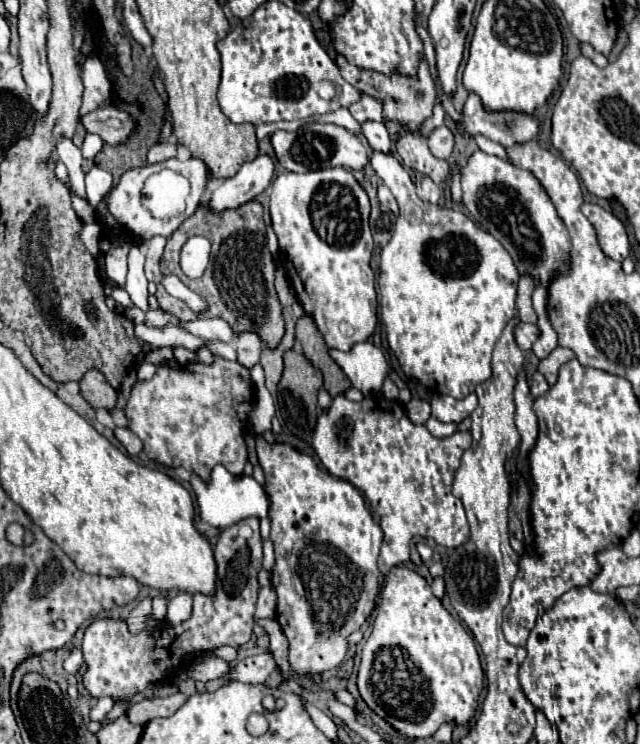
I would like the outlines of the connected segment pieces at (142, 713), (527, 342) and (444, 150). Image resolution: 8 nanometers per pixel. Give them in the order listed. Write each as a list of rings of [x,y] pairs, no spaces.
[[[178,692],[178,694],[172,694],[168,698],[144,698],[142,702],[136,702],[128,716],[134,724],[146,724],[154,718],[162,718],[162,716],[172,716],[182,704],[186,704],[188,696]]]
[[[520,322],[520,324],[516,326],[516,342],[518,342],[518,346],[520,346],[522,350],[530,350],[538,336],[540,336],[540,332],[538,332],[538,326],[534,326],[534,324],[524,324],[524,322]]]
[[[446,126],[436,128],[428,138],[428,148],[436,158],[446,160],[454,148],[454,134]]]

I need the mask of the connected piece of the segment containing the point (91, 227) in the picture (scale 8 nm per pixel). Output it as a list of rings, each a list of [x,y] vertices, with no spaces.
[[[90,222],[82,228],[82,232],[78,232],[78,238],[82,240],[82,244],[88,248],[88,252],[92,256],[98,256],[100,254],[100,248],[98,248],[98,239],[102,233],[102,224],[96,224],[96,222]]]

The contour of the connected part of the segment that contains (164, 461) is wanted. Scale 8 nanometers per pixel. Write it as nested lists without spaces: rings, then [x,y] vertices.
[[[214,358],[214,364],[210,366],[194,362],[178,370],[158,368],[152,380],[136,382],[132,388],[132,396],[126,404],[126,416],[128,416],[128,428],[142,440],[148,458],[170,468],[184,466],[188,472],[196,472],[200,478],[206,480],[216,464],[222,464],[228,472],[234,472],[234,476],[242,474],[246,464],[246,444],[242,428],[246,424],[252,406],[254,406],[254,384],[248,370],[236,362]]]

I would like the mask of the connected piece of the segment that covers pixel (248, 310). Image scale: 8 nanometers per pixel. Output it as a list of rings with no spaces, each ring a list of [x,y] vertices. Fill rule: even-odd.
[[[256,200],[240,206],[240,210],[224,210],[218,214],[208,212],[206,206],[198,206],[194,216],[186,220],[168,240],[164,256],[160,262],[164,276],[178,276],[190,290],[202,294],[210,308],[204,318],[222,318],[230,324],[232,332],[238,336],[242,332],[254,332],[268,348],[276,348],[284,336],[282,306],[274,290],[274,262],[266,246],[266,226],[262,220],[262,204]],[[246,212],[246,216],[242,216]],[[192,236],[206,236],[212,244],[210,264],[202,278],[192,280],[180,268],[180,250]]]

